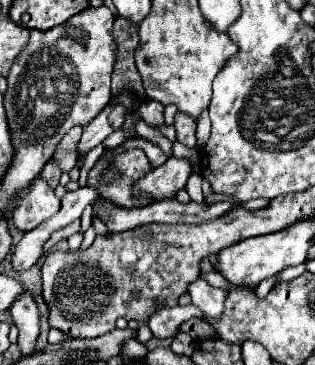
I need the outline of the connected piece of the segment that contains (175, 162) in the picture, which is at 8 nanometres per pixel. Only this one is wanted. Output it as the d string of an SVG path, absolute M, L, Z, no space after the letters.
M168 158L164 166L154 168L152 172L148 172L144 178L140 178L132 188L134 188L134 196L142 196L148 194L154 202L158 200L166 200L166 198L174 198L178 190L182 190L186 186L186 180L190 176L190 162L188 160L180 160L180 158Z

